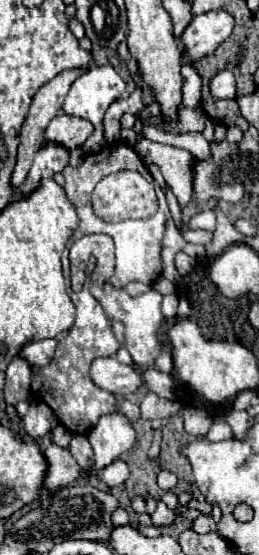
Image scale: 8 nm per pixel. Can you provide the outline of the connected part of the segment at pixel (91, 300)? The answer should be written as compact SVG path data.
M66 282L66 294L70 296L74 306L76 306L76 322L68 330L68 336L58 338L58 348L56 356L52 362L39 370L42 376L43 389L39 391L40 400L52 408L56 418L60 420L62 426L66 426L72 434L88 434L88 430L94 428L98 418L106 412L112 412L116 406L116 398L110 392L104 392L98 388L92 378L90 378L90 364L94 358L102 356L114 356L120 348L116 342L110 320L106 318L100 302L90 294L88 282L84 284L82 292L72 291Z

